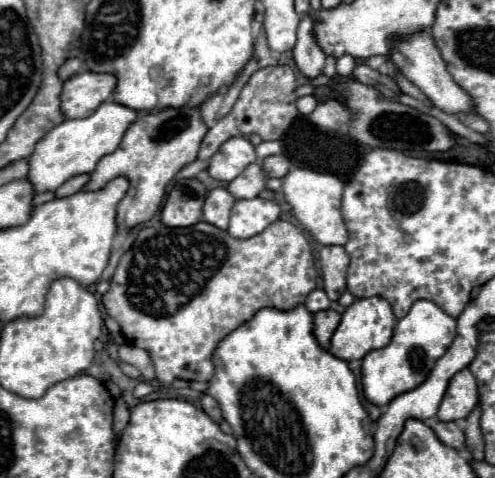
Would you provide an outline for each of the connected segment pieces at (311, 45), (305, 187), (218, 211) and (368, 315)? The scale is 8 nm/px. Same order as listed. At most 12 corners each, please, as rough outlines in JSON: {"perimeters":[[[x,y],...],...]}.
{"perimeters":[[[308,13],[298,27],[294,61],[314,79],[322,73],[324,51],[316,41],[316,19]],[[306,167],[284,199],[320,245],[346,245],[344,182]],[[212,189],[204,203],[204,221],[226,229],[236,197]],[[382,297],[356,299],[330,353],[362,359],[390,343],[396,317]]]}

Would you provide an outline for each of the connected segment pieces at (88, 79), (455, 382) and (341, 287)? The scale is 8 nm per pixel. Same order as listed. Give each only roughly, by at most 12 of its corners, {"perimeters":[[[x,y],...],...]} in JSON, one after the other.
{"perimeters":[[[84,71],[62,89],[68,119],[92,115],[116,91],[112,73]],[[470,369],[458,371],[438,409],[440,421],[466,419],[478,405]],[[322,247],[324,291],[336,301],[346,291],[350,257],[344,247]]]}

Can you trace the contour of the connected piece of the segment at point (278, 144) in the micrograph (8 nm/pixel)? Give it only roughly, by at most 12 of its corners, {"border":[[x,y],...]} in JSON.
{"border":[[262,141],[256,147],[260,161],[282,153],[282,141]]}

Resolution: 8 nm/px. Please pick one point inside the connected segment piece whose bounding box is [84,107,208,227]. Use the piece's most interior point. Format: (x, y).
(156, 147)

